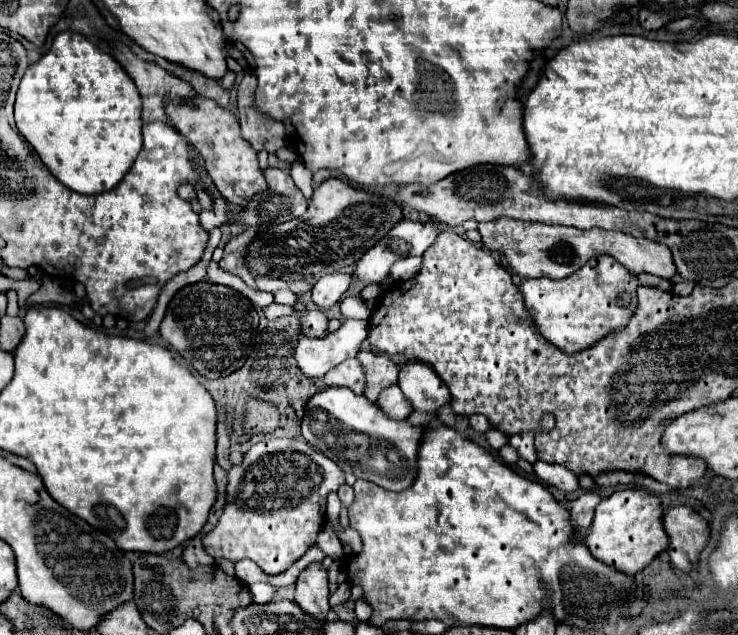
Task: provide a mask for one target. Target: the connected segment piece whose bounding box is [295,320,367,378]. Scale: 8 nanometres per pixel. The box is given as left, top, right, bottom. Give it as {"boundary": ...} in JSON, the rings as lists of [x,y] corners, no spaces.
{"boundary":[[[345,320],[345,324],[323,336],[323,338],[299,338],[299,344],[295,348],[295,360],[297,360],[297,366],[311,378],[323,378],[331,368],[335,368],[337,364],[341,364],[343,360],[347,358],[356,357],[361,350],[361,342],[367,338],[367,322],[363,320]]]}

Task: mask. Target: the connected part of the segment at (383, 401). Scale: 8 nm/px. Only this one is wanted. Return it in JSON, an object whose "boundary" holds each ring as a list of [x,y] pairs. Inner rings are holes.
{"boundary":[[[391,386],[379,394],[375,402],[391,420],[405,420],[411,414],[411,406],[397,386]]]}

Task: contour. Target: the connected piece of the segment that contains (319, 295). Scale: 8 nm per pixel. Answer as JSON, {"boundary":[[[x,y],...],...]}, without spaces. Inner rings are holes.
{"boundary":[[[327,274],[319,278],[313,286],[313,302],[319,308],[327,310],[343,298],[343,294],[349,290],[349,284],[351,284],[351,274]]]}

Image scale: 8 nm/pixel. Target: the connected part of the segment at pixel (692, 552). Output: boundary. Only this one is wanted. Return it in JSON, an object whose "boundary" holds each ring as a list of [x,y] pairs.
{"boundary":[[[673,506],[667,508],[663,514],[663,526],[671,540],[671,546],[667,548],[667,554],[671,562],[683,570],[689,572],[691,564],[697,564],[699,552],[707,544],[709,538],[709,526],[703,518],[703,530],[701,530],[701,516],[689,508],[689,506]]]}

